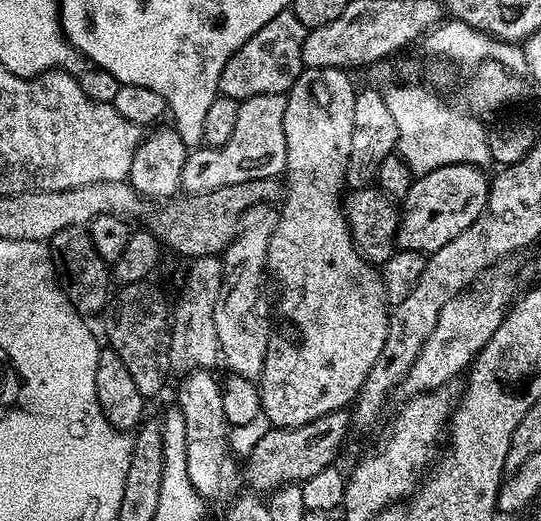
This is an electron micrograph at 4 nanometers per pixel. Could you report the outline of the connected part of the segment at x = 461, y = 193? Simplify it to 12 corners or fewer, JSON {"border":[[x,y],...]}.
{"border":[[473,164],[421,173],[404,197],[403,252],[448,246],[482,217],[490,180]]}

